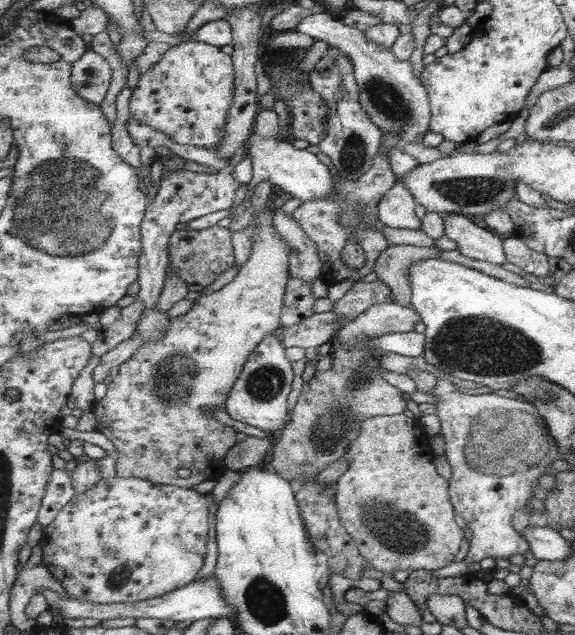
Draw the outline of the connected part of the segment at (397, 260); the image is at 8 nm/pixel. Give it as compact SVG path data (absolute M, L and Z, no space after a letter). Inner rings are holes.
M391 245L380 254L373 272L379 280L391 286L397 303L408 308L406 305L412 304L413 293L412 283L409 282L409 266L424 259L439 259L440 252L436 247Z

